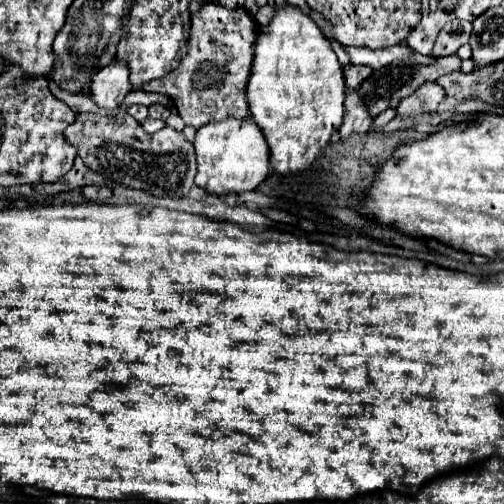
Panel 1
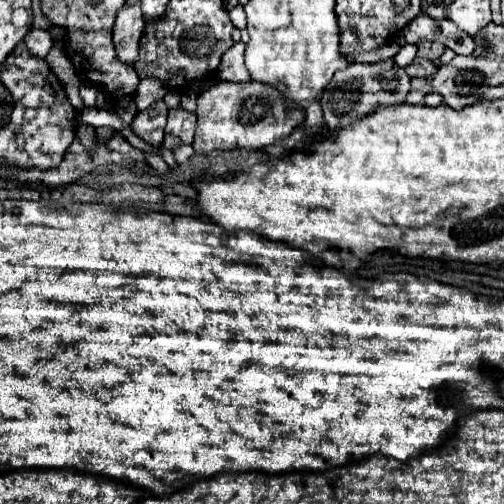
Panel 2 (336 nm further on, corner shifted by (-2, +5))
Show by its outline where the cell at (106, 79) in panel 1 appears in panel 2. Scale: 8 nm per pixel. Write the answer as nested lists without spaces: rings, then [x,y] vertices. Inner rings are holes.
[[[138,1],[134,5],[124,5],[114,23],[114,47],[118,59],[126,65],[134,65],[134,57],[138,57],[138,41],[144,31],[144,17]]]

